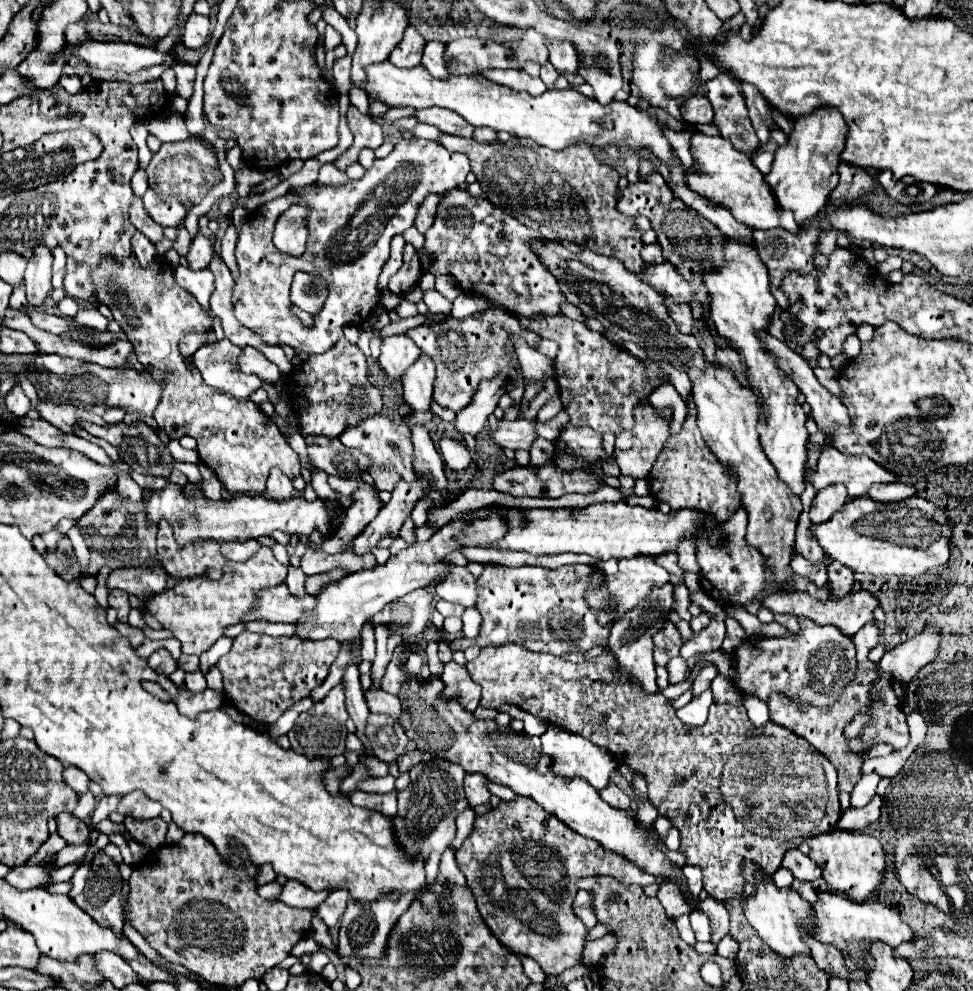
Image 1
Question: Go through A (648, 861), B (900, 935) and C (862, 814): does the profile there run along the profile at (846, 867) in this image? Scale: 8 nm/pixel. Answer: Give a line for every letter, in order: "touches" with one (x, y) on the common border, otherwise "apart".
A: apart
B: touches (847, 897)
C: touches (850, 831)

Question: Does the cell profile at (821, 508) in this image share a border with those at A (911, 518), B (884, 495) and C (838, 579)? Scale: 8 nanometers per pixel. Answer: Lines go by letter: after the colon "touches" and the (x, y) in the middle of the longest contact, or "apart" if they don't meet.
A: touches (834, 513)
B: apart
C: apart

